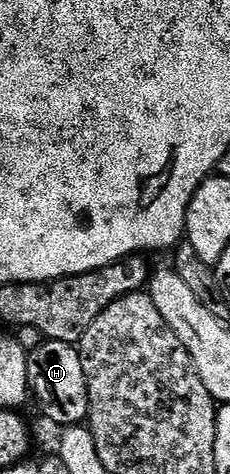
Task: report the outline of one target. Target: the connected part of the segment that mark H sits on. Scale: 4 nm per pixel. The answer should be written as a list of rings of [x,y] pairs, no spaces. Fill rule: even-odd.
[[[42,341],[39,348],[28,351],[27,376],[31,398],[41,405],[41,410],[57,428],[80,426],[89,416],[87,376],[83,376],[80,349],[72,342]]]

